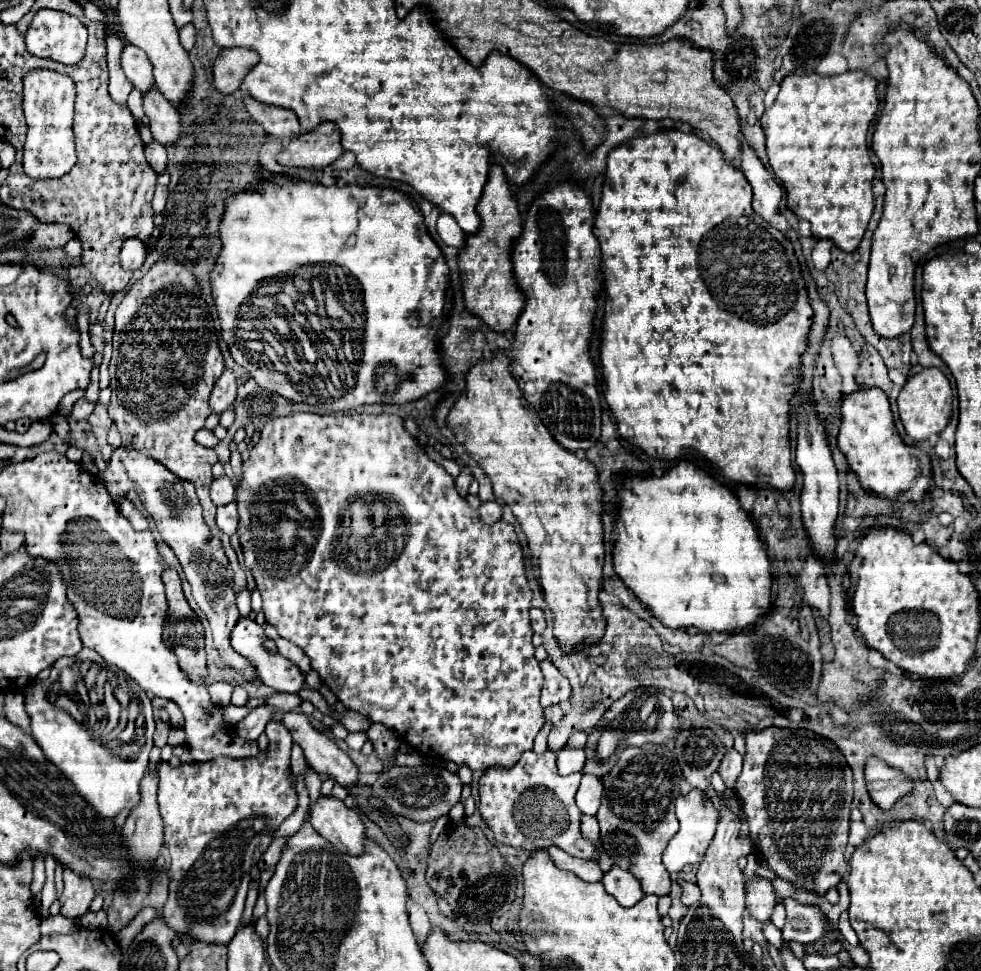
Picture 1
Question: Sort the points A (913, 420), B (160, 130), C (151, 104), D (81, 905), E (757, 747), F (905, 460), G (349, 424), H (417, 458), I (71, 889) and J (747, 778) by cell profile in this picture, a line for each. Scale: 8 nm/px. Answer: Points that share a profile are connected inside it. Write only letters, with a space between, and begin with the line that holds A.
A
B C
D I
E J
F
G H

